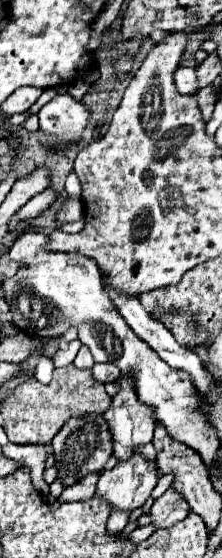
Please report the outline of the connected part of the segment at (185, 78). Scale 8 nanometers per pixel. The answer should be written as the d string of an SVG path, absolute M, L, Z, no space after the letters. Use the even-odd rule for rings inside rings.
M178 66L178 70L174 72L174 84L176 84L176 88L178 88L180 94L194 94L198 90L194 68Z

